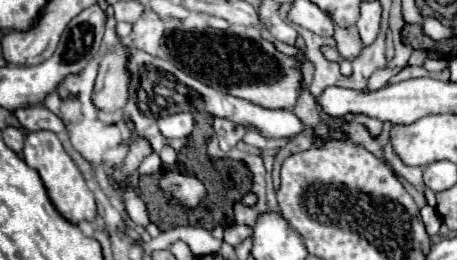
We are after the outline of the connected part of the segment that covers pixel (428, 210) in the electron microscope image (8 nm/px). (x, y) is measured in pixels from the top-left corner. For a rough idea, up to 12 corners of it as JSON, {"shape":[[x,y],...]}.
{"shape":[[431,206],[421,208],[421,220],[429,236],[439,232],[441,218]]}

